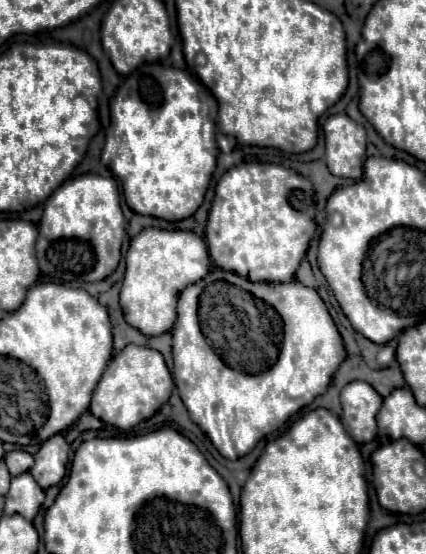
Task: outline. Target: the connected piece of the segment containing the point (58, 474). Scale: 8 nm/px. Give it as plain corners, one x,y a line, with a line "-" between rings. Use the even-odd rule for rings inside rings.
62,434
58,436
52,436
50,440
46,440
38,454
34,456
36,458
36,464
32,466
30,474
34,476
34,480
46,490
54,484
58,484
64,474
66,474
66,462
68,462
68,452
70,452
70,446
68,442
64,440

